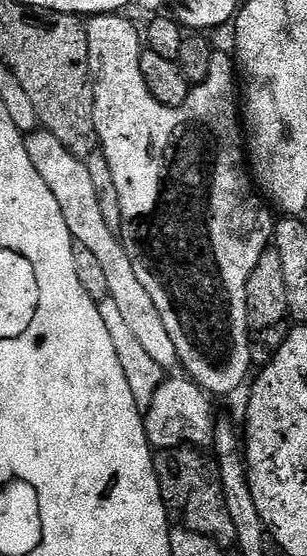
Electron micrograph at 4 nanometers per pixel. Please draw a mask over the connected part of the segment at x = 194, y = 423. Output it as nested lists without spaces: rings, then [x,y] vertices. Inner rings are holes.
[[[163,378],[160,389],[152,397],[152,403],[144,408],[146,421],[146,436],[151,448],[163,447],[197,447],[205,448],[214,438],[216,418],[211,396],[203,391],[193,379]]]

